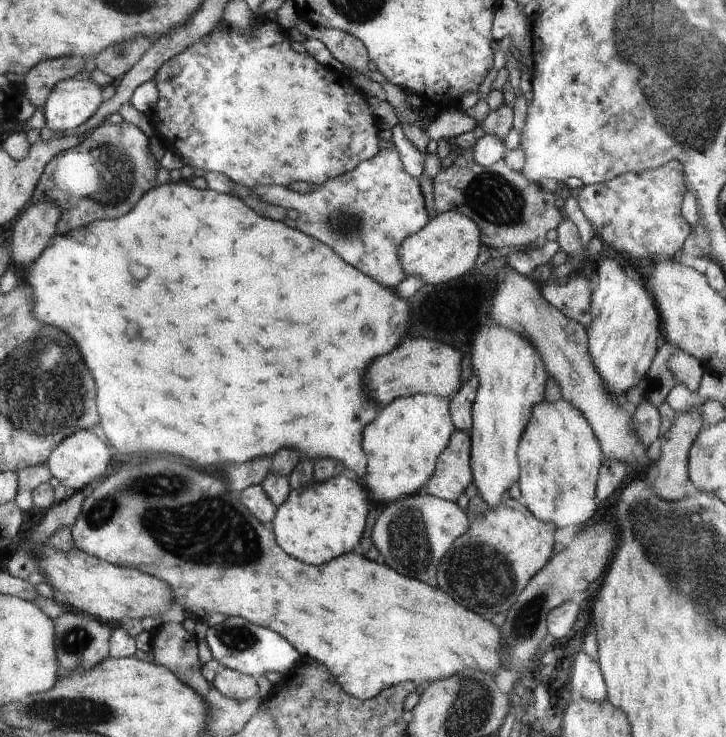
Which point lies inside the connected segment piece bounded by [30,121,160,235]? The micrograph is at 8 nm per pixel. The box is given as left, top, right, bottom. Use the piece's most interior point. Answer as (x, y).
(104, 177)

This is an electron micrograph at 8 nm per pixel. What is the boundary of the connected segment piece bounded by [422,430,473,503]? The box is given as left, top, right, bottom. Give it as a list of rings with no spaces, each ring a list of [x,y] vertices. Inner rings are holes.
[[[455,430],[435,465],[432,476],[422,489],[428,495],[456,503],[473,481],[471,435]]]

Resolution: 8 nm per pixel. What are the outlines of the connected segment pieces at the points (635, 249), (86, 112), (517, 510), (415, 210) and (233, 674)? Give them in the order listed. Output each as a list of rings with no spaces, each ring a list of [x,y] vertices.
[[[671,159],[662,161],[655,169],[642,172],[630,171],[610,179],[610,182],[584,185],[577,200],[584,216],[593,226],[593,232],[603,240],[605,247],[610,246],[616,252],[624,252],[634,258],[648,260],[646,256],[650,256],[650,261],[661,258],[677,259],[690,231],[690,225],[680,211],[686,190],[682,163]]]
[[[80,76],[62,80],[42,108],[46,128],[56,134],[82,126],[102,104],[102,90],[93,80]]]
[[[507,492],[494,508],[486,505],[479,494],[472,496],[466,514],[469,529],[454,540],[442,558],[438,586],[460,606],[490,620],[494,614],[506,614],[530,579],[551,559],[557,526],[538,520]]]
[[[396,148],[382,149],[375,157],[361,162],[356,168],[339,177],[327,180],[311,193],[300,194],[279,185],[256,186],[253,192],[261,202],[286,210],[296,210],[298,231],[325,246],[330,246],[344,262],[351,264],[372,280],[377,280],[382,286],[395,289],[405,277],[397,253],[401,244],[408,236],[424,228],[430,220],[418,179],[419,177],[410,176],[404,170]]]
[[[222,665],[218,667],[212,684],[218,692],[235,700],[258,698],[259,688],[254,677],[225,668]]]

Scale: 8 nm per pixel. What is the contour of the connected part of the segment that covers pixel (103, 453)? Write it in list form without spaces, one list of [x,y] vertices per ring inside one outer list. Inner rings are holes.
[[[92,429],[80,430],[56,447],[46,464],[60,485],[75,492],[106,470],[110,454],[110,448]]]

